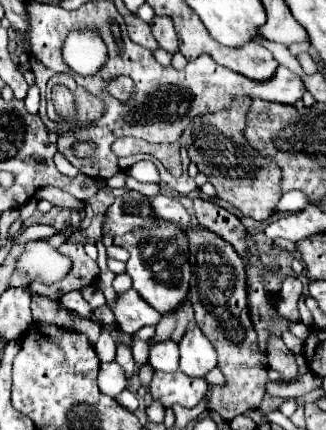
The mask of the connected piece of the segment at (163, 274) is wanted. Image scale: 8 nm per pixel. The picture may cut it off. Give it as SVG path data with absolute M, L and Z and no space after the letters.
M159 220L155 228L135 230L131 234L123 234L115 238L117 246L123 246L131 258L127 260L127 274L131 276L133 288L161 314L173 314L185 300L189 292L189 254L187 254L187 238L183 228L175 222Z

